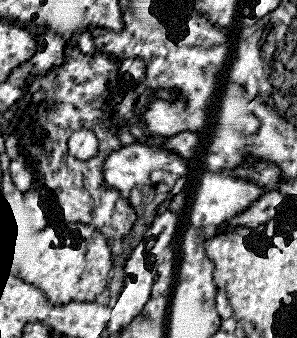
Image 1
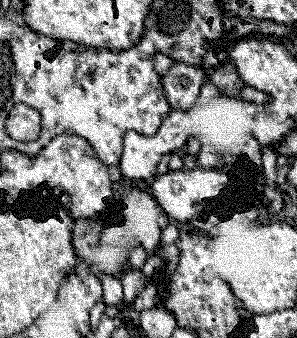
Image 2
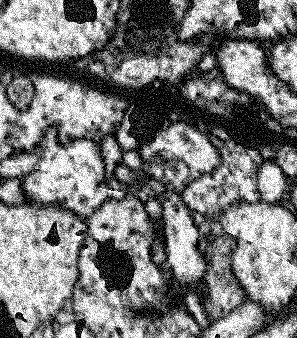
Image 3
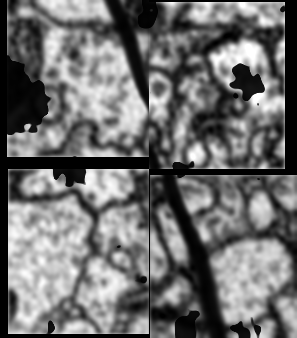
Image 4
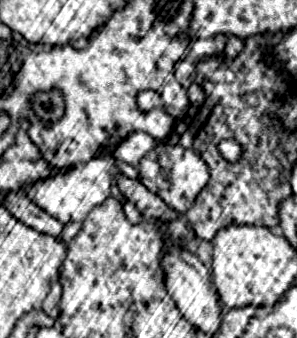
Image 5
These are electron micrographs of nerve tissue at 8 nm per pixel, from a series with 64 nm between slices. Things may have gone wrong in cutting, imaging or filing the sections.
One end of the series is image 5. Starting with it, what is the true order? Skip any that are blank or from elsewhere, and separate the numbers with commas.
5, 1, 3, 4, 2

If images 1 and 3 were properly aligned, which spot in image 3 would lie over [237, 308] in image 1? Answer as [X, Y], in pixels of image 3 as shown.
[55, 301]

